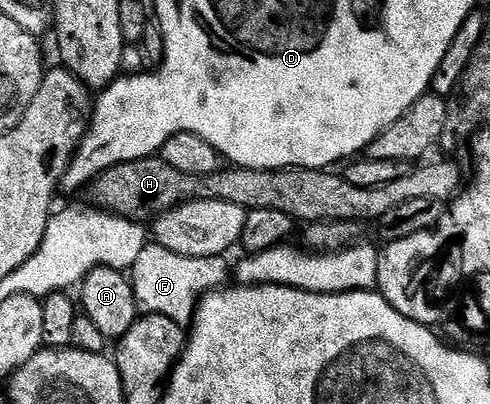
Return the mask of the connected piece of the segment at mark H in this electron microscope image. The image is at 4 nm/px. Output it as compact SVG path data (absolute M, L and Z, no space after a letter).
M151 156L121 162L119 166L105 170L92 183L94 190L95 207L110 211L111 214L119 214L133 222L143 224L157 219L159 214L166 214L172 208L181 206L183 202L199 202L200 200L224 200L228 204L240 204L247 212L251 210L275 210L276 212L288 212L299 223L309 224L312 222L365 222L377 223L392 208L400 208L400 204L408 204L408 200L440 200L446 202L453 199L463 189L462 170L454 162L434 162L431 166L415 165L400 180L392 180L392 184L380 184L376 188L356 188L356 184L348 184L348 180L341 173L330 174L329 169L304 170L301 168L287 168L285 170L257 170L247 166L227 165L219 168L208 176L188 176L177 168L172 168L160 156Z

